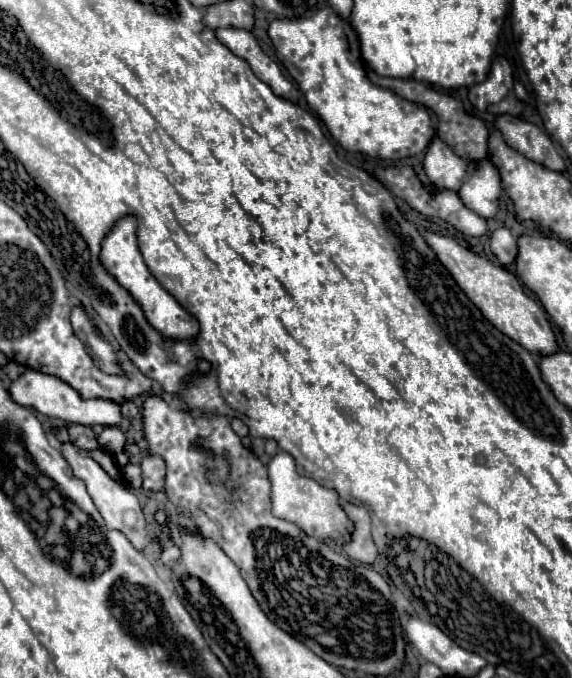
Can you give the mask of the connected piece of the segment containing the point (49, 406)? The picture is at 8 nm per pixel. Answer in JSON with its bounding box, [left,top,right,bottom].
[9,369,121,427]

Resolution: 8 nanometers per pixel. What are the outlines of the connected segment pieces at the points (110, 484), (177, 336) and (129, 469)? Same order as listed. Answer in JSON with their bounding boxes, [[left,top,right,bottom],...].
[[61,443,147,551],[99,215,199,341],[121,465,141,489]]

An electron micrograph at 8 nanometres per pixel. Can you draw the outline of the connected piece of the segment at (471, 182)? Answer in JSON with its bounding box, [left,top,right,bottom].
[459,159,501,217]

